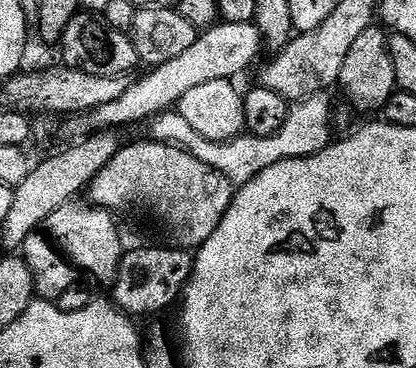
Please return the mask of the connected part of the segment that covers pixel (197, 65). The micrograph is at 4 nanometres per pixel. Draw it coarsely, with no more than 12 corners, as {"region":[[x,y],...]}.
{"region":[[255,22],[217,23],[87,114],[91,132],[154,119],[187,90],[235,80],[262,52]]}

